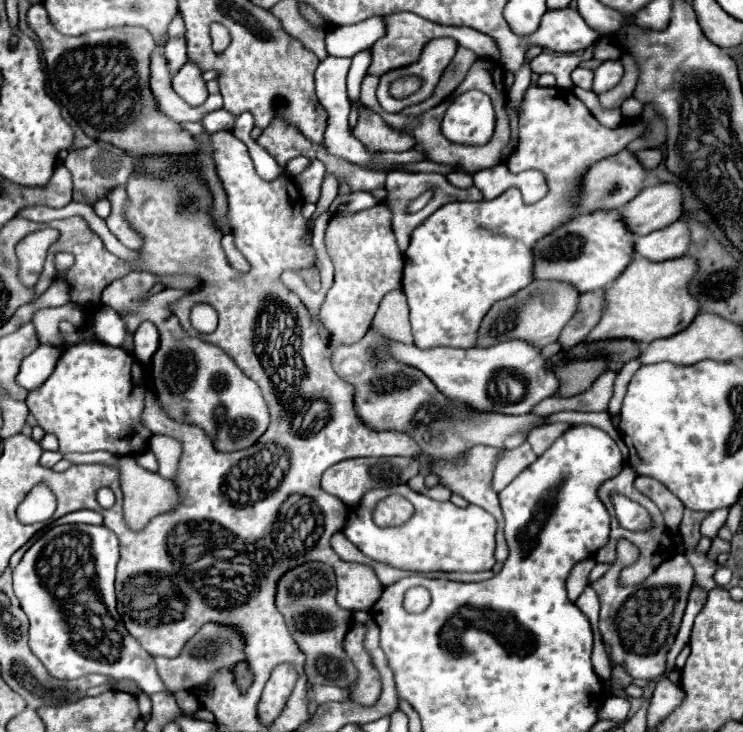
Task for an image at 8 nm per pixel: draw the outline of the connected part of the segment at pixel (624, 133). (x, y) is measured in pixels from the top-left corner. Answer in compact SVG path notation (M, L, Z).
M530 86L530 88L526 90L526 94L524 94L522 104L520 104L520 144L518 144L518 148L514 150L514 154L508 158L508 168L510 168L510 172L514 172L514 174L518 174L516 170L522 170L522 172L524 172L524 170L530 170L530 168L540 170L540 172L546 176L550 190L548 190L548 194L546 194L542 200L538 200L536 204L524 204L522 194L520 194L518 188L510 188L510 190L506 190L502 196L498 196L498 198L494 198L494 200L482 200L482 202L452 202L452 204L446 204L446 206L438 208L432 216L428 216L428 220L426 220L424 224L420 224L420 226L412 232L410 246L408 246L406 254L404 254L404 256L406 256L406 266L404 266L404 276L402 276L402 290L404 290L404 294L408 296L410 322L412 322L412 332L414 332L416 346L420 346L420 348L436 348L436 346L472 348L472 346L476 346L476 344L478 344L478 328L480 328L480 324L482 324L482 318L484 318L486 312L490 310L490 306L492 306L494 302L498 302L500 298L508 298L508 296L512 296L514 292L518 292L520 288L526 288L526 286L534 280L534 252L532 252L532 250L534 250L536 242L538 242L542 236L552 234L556 228L560 228L562 224L566 224L568 220L572 220L572 218L578 214L578 212L576 212L576 192L580 192L580 188L578 188L580 176L584 176L584 172L586 172L592 164L596 164L596 162L600 162L600 160L604 160L604 158L608 158L608 156L614 156L616 152L622 152L622 150L624 150L632 140L636 140L642 132L644 132L644 124L640 122L640 118L638 118L638 122L636 122L636 118L624 118L624 122L622 122L618 128L608 130L606 126L598 124L598 120L590 114L590 110L588 110L570 90L562 90L562 88L556 88L556 86L554 86L554 88Z

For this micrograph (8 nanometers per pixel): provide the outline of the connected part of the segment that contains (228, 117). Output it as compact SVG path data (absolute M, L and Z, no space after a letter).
M222 109L221 112L212 112L202 119L202 126L206 132L214 133L218 131L233 132L235 117Z

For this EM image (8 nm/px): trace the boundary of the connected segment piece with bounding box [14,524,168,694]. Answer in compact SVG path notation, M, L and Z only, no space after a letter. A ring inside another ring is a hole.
M66 524L66 526L54 526L50 528L48 532L44 532L24 554L24 558L20 560L20 564L14 568L14 594L16 598L20 600L20 608L24 610L24 614L28 616L30 620L30 640L28 640L28 646L30 650L34 652L34 656L46 666L46 670L50 672L50 676L54 678L60 678L60 680L74 680L74 678L80 678L80 676L86 676L86 674L104 674L108 678L114 678L114 680L132 680L140 686L142 692L146 694L156 694L156 692L168 692L168 688L164 688L158 672L156 672L156 664L154 664L154 658L138 644L138 640L124 628L124 622L116 610L116 592L114 592L114 576L116 576L116 564L120 560L120 554L118 554L118 538L112 530L108 530L106 526L90 526L90 524ZM48 638L64 638L64 646L60 648L54 648L48 644Z

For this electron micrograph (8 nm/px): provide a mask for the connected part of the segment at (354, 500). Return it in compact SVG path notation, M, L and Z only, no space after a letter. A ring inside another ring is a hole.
M356 458L344 460L328 468L322 476L322 490L332 496L338 496L348 508L356 508L362 496L372 488L384 488L392 484L404 484L420 472L420 464L410 458Z

